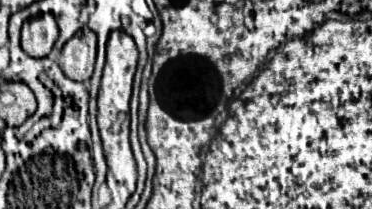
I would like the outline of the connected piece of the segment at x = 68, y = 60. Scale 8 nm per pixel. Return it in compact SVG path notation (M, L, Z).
M83 27L75 33L73 39L65 43L59 55L59 67L61 71L73 79L73 81L89 81L93 75L95 65L95 51L97 51L97 35Z

